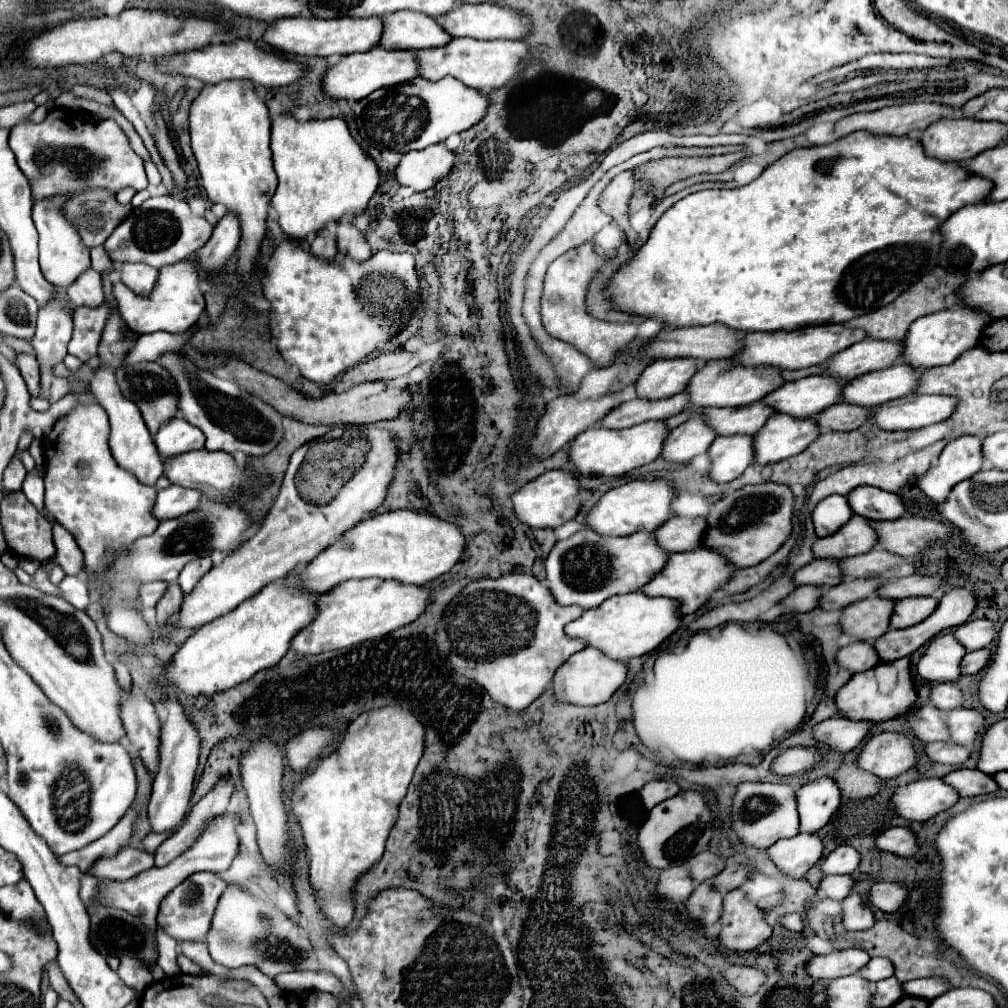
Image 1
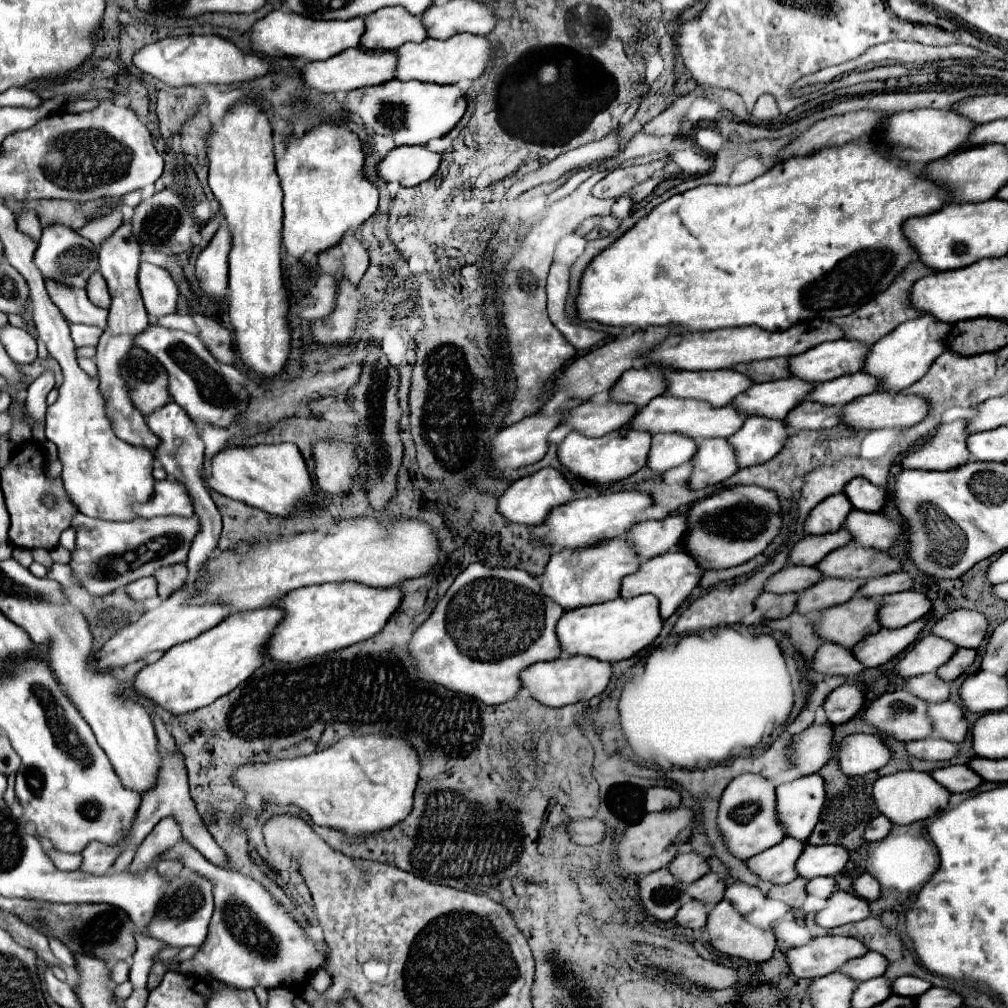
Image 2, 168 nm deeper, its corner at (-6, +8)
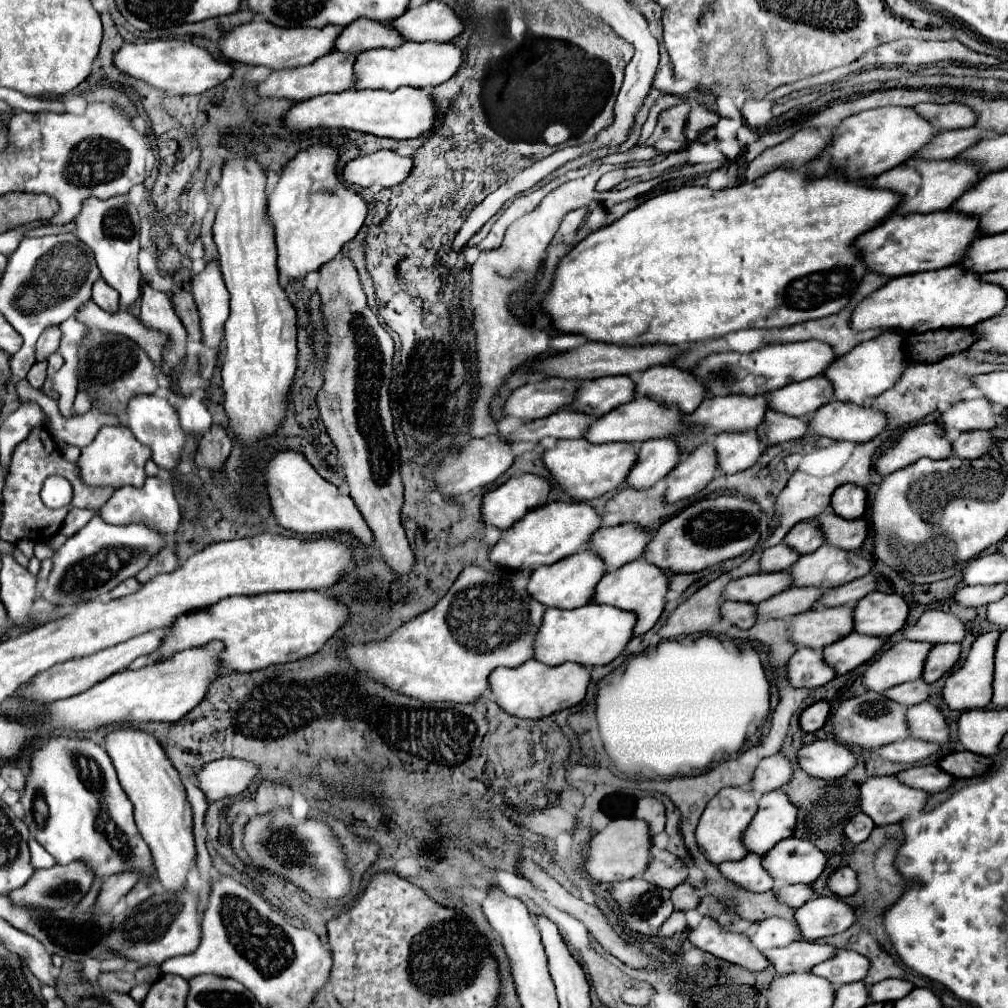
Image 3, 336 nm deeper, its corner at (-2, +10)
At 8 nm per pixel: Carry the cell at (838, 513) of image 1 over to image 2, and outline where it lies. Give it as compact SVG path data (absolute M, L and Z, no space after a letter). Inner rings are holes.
M844 493L832 495L810 511L810 517L804 523L804 535L826 535L830 531L838 531L850 509L852 505Z

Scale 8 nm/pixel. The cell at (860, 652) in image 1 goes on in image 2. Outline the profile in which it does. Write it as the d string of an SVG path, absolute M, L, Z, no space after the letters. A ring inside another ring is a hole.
M824 643L818 647L814 655L812 669L820 675L842 675L842 677L852 677L860 673L864 667L858 663L852 655L850 649L838 647L836 643Z

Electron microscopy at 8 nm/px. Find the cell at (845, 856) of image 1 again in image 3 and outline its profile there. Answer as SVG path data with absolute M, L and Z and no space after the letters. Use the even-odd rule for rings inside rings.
M790 837L766 853L766 869L778 881L814 883L828 863L826 857L812 841Z

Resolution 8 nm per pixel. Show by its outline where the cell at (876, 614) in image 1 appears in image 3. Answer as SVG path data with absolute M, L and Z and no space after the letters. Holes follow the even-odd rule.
M824 607L800 613L790 623L792 641L812 649L824 649L854 631L854 607Z

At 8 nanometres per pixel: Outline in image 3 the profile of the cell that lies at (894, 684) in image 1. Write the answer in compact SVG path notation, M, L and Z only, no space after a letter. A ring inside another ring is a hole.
M818 701L818 703L814 703L814 705L810 705L808 709L802 711L800 725L808 733L818 731L818 729L822 729L826 725L828 715L830 715L830 703L828 701Z

